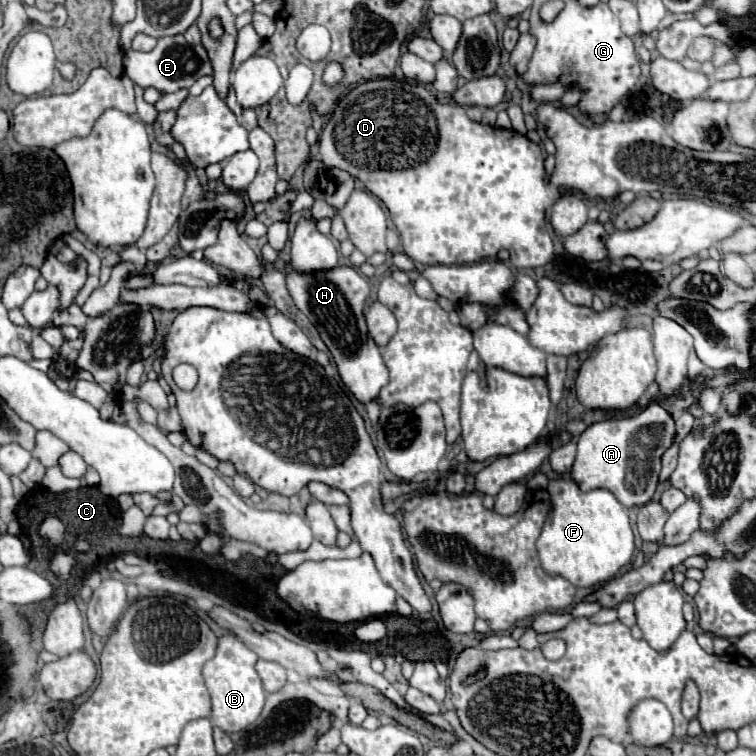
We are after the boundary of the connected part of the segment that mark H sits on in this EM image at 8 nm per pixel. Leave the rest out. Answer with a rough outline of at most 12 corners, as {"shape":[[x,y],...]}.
{"shape":[[351,266],[287,272],[361,402],[389,382],[367,332],[369,282]]}

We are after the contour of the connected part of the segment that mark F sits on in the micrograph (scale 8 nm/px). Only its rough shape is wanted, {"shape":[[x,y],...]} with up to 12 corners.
{"shape":[[551,480],[541,566],[577,588],[613,580],[635,550],[609,490]]}

